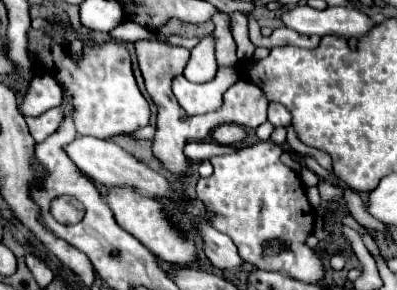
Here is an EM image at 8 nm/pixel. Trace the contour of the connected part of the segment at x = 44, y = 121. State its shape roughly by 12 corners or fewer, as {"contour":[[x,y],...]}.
{"contour":[[61,107],[36,118],[25,118],[37,143],[59,127]]}

